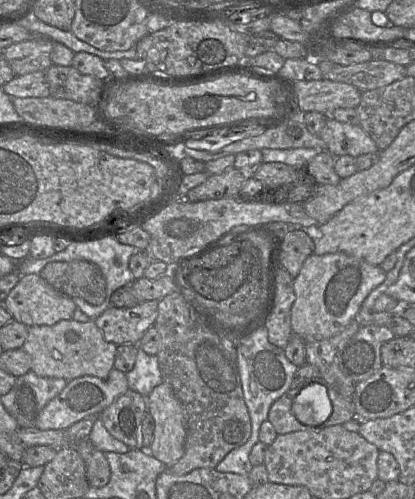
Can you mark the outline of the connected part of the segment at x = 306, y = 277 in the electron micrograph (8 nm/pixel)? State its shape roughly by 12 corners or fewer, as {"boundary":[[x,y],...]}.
{"boundary":[[344,252],[311,254],[294,278],[293,335],[341,332],[384,282]]}

